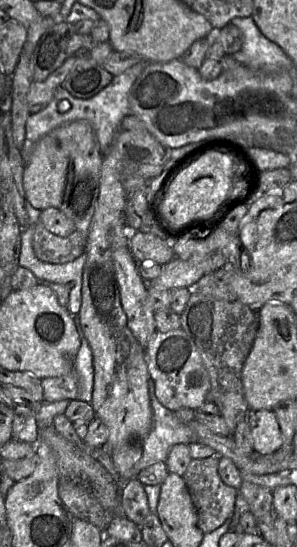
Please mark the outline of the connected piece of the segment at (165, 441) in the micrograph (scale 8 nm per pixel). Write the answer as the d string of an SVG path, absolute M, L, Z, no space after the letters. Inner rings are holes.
M153 380L148 381L148 392L153 413L152 428L141 439L142 456L137 462L137 471L156 462L166 461L171 447L175 444L196 442L191 428L181 423L174 411L164 407L156 397Z

